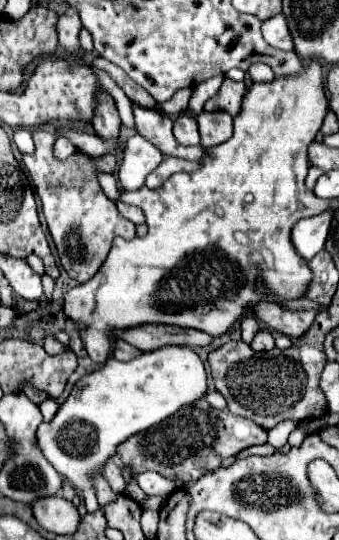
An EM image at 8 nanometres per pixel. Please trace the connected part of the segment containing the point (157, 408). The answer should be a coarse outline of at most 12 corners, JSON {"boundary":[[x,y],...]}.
{"boundary":[[179,345],[109,359],[37,429],[45,459],[99,509],[121,441],[207,393]]}

